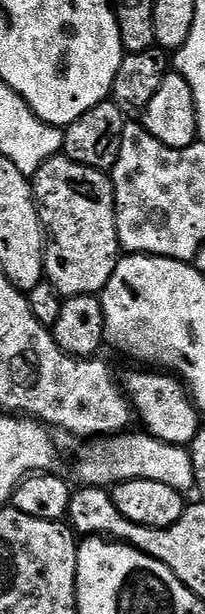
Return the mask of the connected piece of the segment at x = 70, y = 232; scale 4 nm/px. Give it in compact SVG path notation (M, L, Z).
M62 154L50 156L33 177L35 203L39 206L39 218L45 229L45 280L52 284L60 296L94 296L102 293L113 278L113 270L121 258L117 214L115 213L115 187L108 173L96 168L81 166Z

